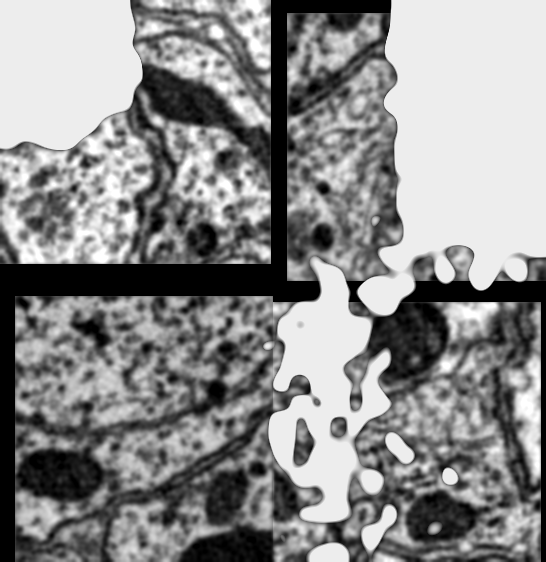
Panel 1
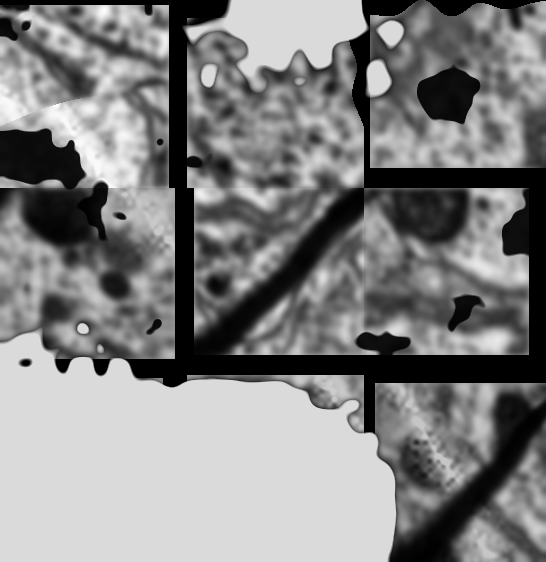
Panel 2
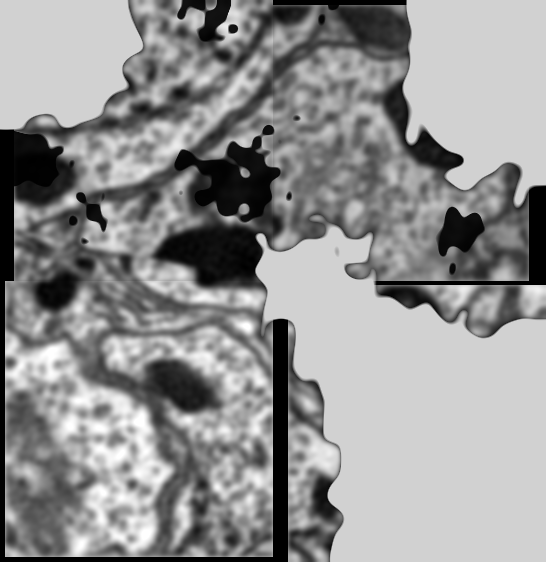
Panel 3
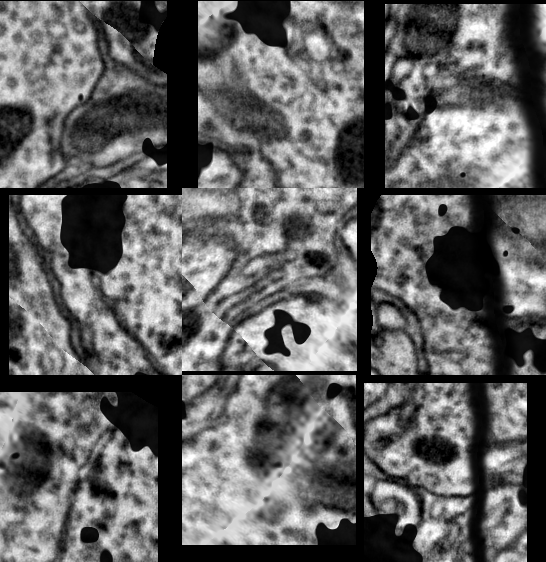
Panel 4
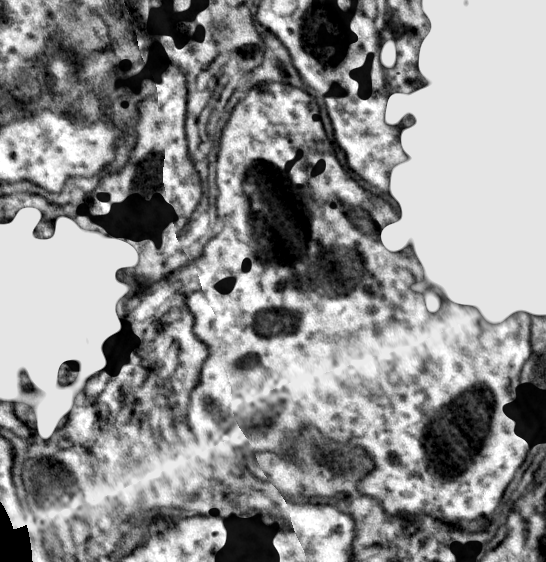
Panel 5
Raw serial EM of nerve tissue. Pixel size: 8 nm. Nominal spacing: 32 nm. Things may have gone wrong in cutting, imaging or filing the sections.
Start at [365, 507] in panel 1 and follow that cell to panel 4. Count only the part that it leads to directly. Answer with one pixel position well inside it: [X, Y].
[396, 504]

